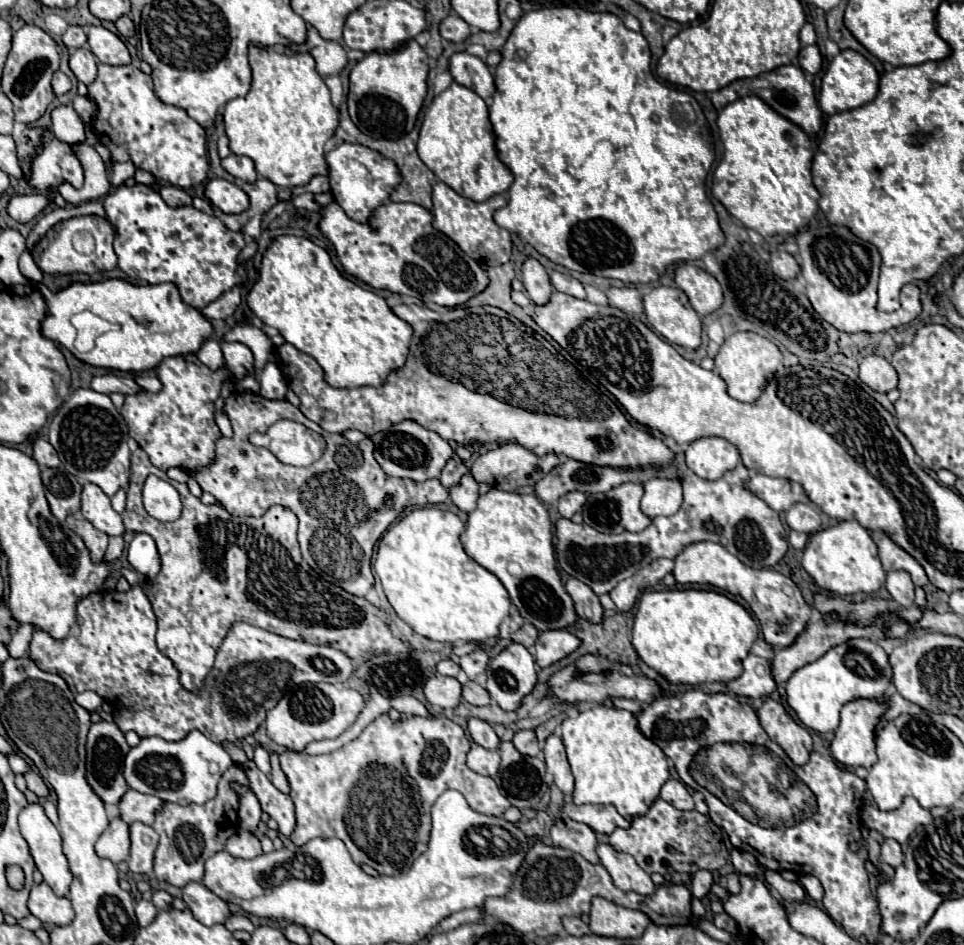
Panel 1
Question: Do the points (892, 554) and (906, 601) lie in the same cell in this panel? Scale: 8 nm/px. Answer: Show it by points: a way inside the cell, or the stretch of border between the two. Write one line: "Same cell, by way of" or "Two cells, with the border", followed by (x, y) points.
Two cells, with the border (886, 572), (892, 570), (906, 571), (911, 576), (911, 581), (914, 583), (914, 586)

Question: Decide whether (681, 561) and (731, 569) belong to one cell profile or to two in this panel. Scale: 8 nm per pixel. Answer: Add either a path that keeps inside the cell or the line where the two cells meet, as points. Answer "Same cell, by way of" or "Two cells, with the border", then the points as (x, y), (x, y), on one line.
Same cell, by way of (705, 566)

